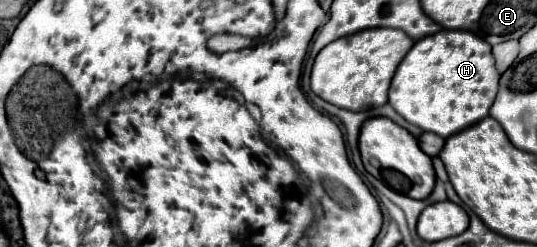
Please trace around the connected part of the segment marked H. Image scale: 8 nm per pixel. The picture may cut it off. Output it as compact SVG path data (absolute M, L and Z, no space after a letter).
M440 30L418 40L400 62L390 84L388 104L410 124L448 138L488 116L498 80L488 42L466 30Z

